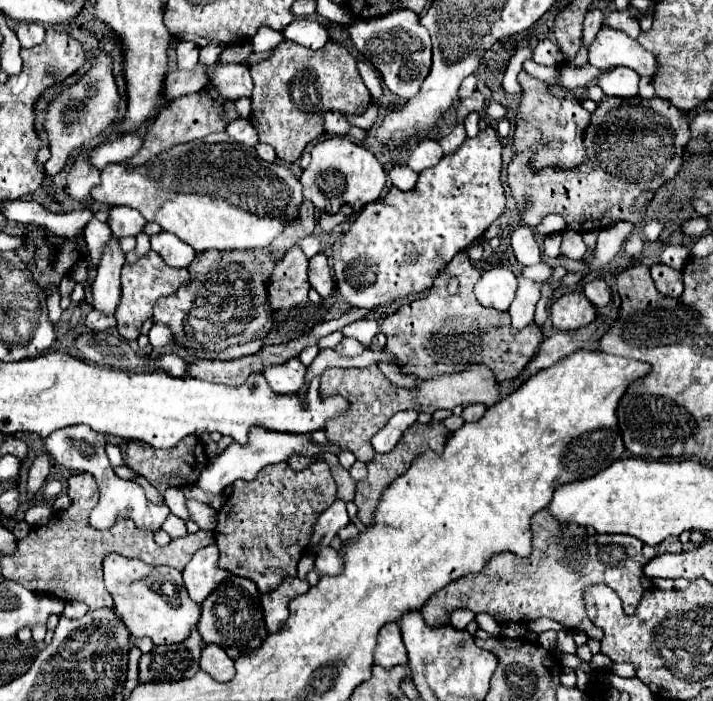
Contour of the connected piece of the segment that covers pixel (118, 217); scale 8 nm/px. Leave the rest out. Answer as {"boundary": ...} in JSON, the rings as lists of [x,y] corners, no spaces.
{"boundary":[[[111,207],[109,209],[107,225],[111,227],[111,231],[117,239],[135,237],[137,233],[143,231],[145,223],[147,221],[141,217],[141,213],[131,209],[131,207]]]}

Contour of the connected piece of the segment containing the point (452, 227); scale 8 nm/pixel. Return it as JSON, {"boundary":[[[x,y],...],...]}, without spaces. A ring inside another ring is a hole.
{"boundary":[[[485,127],[477,137],[465,139],[455,153],[443,155],[435,167],[421,171],[419,181],[411,191],[405,193],[391,187],[385,197],[369,203],[357,215],[349,231],[333,243],[333,269],[341,297],[353,307],[375,309],[381,303],[429,289],[441,269],[445,269],[459,251],[465,251],[477,237],[481,237],[503,213],[505,191],[501,185],[501,149],[495,129]]]}

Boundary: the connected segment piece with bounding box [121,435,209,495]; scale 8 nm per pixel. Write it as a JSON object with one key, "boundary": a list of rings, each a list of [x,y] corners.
{"boundary":[[[189,435],[179,445],[171,447],[167,451],[147,447],[147,443],[139,443],[139,441],[123,441],[123,453],[121,455],[123,455],[125,467],[133,469],[137,475],[143,475],[161,495],[169,487],[185,487],[189,483],[195,483],[195,479],[199,479],[199,471],[203,471],[203,467],[209,461],[205,455],[203,443],[197,439],[197,435]]]}

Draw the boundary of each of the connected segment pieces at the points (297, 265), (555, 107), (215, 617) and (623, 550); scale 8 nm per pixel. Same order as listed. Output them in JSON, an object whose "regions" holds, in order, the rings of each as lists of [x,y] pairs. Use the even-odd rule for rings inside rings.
{"regions":[[[[293,245],[285,253],[269,281],[269,299],[273,309],[291,309],[307,303],[307,293],[311,287],[307,281],[307,263],[309,259],[299,245]]],[[[519,73],[519,83],[523,87],[521,109],[517,113],[513,147],[515,153],[533,151],[533,161],[537,169],[547,165],[559,165],[563,169],[573,169],[583,163],[585,147],[583,147],[583,131],[589,125],[591,113],[587,113],[579,101],[563,101],[549,95],[547,83],[531,77],[529,73]]],[[[233,575],[227,583],[219,585],[201,603],[201,619],[199,619],[197,629],[205,643],[221,645],[233,659],[237,659],[243,653],[255,651],[261,645],[261,641],[267,637],[257,585],[253,581],[249,581],[245,577],[237,577],[237,575]]],[[[539,511],[531,521],[531,529],[533,529],[533,553],[531,553],[531,557],[521,559],[521,557],[511,555],[511,553],[495,555],[491,559],[491,563],[487,563],[483,567],[481,573],[467,575],[459,581],[453,581],[447,587],[443,587],[437,595],[433,595],[421,611],[423,621],[429,627],[441,627],[441,625],[449,623],[449,615],[455,609],[471,609],[473,613],[489,613],[497,623],[513,623],[513,621],[515,623],[529,623],[529,621],[539,619],[539,617],[549,617],[549,619],[565,625],[569,631],[583,631],[589,639],[601,639],[603,631],[599,627],[595,627],[585,613],[583,589],[587,585],[593,585],[593,583],[609,585],[611,589],[617,591],[619,599],[623,601],[625,615],[633,615],[635,609],[637,609],[637,603],[643,595],[643,587],[641,587],[643,565],[657,555],[683,551],[683,545],[679,543],[677,537],[669,537],[663,543],[659,543],[657,547],[649,547],[649,545],[641,543],[637,537],[631,537],[631,535],[621,535],[621,533],[589,535],[589,531],[585,527],[579,527],[577,523],[559,523],[557,519],[551,519],[549,511]]]]}

